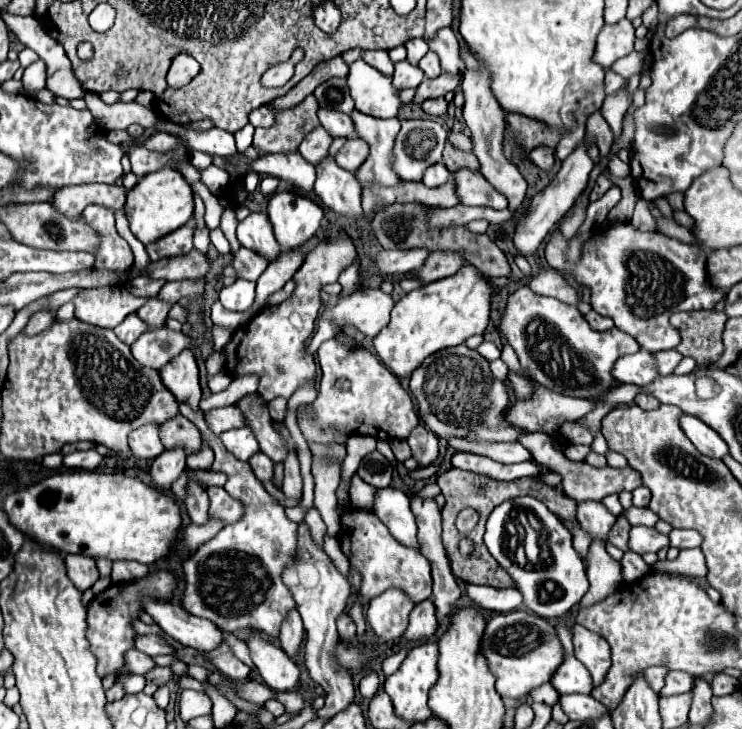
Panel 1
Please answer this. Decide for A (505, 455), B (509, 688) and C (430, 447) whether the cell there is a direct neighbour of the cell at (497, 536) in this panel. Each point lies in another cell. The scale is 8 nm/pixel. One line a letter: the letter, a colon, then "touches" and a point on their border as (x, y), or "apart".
A: apart
B: touches (535, 613)
C: apart

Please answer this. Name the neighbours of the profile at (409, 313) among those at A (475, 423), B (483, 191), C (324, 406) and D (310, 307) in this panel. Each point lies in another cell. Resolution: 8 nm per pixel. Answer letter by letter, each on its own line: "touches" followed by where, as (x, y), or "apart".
A: touches (435, 352)
B: apart
C: touches (386, 366)
D: apart

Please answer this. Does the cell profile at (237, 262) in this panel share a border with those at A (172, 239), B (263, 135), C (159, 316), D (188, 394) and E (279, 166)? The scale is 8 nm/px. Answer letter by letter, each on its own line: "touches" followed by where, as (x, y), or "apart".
A: apart
B: apart
C: apart
D: apart
E: apart

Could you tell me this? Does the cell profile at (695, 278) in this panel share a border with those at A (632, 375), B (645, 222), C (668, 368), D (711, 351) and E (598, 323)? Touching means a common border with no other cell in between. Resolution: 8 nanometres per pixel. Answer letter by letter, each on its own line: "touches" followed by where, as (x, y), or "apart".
A: touches (647, 351)
B: touches (640, 230)
C: touches (664, 350)
D: touches (683, 311)
E: touches (605, 316)

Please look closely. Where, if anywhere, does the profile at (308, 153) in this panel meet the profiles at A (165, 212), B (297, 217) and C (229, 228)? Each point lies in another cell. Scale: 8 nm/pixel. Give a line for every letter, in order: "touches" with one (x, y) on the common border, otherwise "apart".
A: apart
B: apart
C: apart

